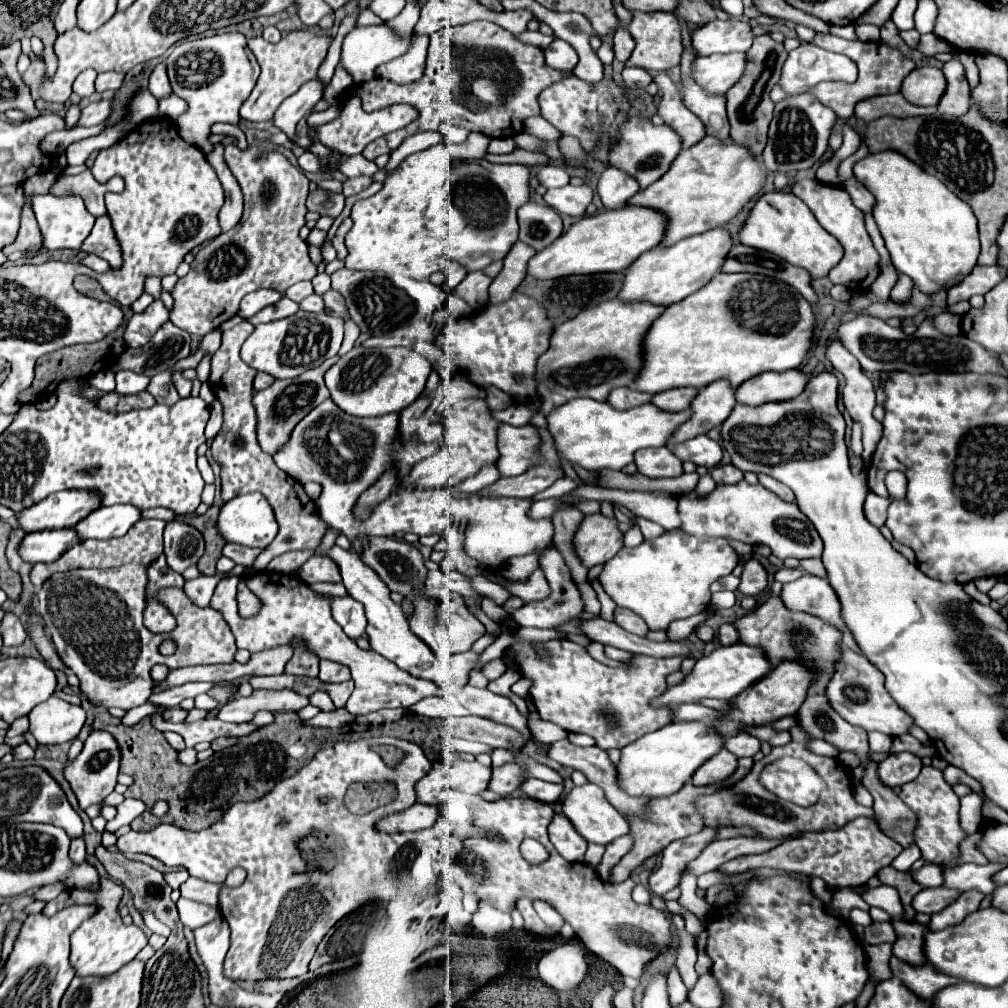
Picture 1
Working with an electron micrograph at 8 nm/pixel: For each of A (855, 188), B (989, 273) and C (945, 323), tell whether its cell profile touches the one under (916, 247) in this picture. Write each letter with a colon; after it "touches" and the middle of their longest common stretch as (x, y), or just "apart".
A: touches (868, 191)
B: touches (964, 278)
C: apart

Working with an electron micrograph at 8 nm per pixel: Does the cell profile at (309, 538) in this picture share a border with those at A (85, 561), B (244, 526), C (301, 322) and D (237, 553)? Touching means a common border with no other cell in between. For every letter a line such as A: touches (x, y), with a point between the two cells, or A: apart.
A: apart
B: touches (270, 507)
C: touches (240, 350)
D: touches (257, 557)

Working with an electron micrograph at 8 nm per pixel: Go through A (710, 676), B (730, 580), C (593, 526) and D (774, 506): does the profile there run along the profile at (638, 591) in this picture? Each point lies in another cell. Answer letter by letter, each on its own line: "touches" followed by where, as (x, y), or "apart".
A: apart
B: touches (715, 580)
C: touches (613, 555)
D: touches (702, 539)

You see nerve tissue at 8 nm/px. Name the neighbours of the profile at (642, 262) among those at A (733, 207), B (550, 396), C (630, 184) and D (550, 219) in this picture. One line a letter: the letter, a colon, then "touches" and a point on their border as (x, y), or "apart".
A: touches (690, 236)
B: touches (641, 300)
C: apart
D: apart

